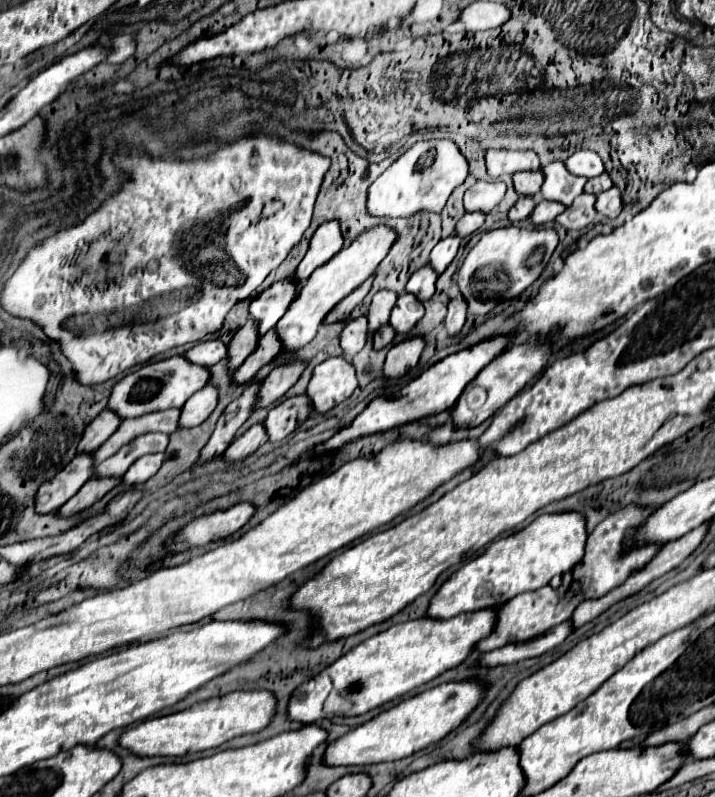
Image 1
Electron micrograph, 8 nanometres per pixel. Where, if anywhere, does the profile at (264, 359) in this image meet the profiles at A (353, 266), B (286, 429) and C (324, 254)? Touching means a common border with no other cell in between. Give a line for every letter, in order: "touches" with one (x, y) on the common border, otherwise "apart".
A: touches (281, 341)
B: apart
C: apart

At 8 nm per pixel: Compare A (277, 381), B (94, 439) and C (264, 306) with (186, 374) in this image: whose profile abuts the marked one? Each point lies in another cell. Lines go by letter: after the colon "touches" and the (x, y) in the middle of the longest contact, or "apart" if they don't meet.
A: apart
B: touches (114, 412)
C: apart

